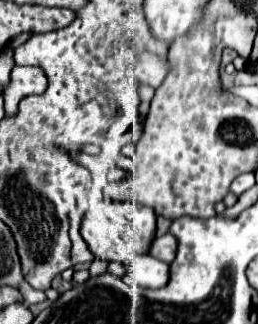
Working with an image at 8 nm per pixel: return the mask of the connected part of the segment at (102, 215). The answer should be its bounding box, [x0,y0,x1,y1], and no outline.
[82,203,156,265]

